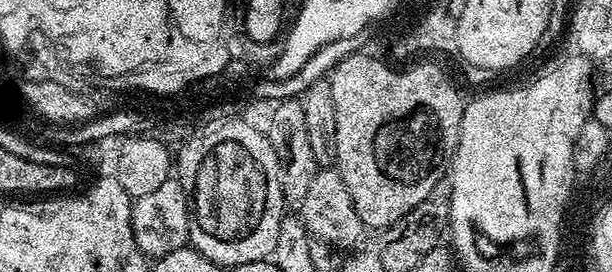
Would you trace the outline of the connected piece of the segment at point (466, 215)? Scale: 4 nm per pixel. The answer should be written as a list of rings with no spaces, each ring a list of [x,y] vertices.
[[[571,54],[568,60],[563,60],[548,76],[539,76],[532,84],[527,84],[524,88],[511,88],[508,92],[491,92],[488,96],[479,96],[475,101],[468,103],[463,109],[463,121],[461,122],[461,130],[459,131],[459,141],[455,147],[455,152],[451,156],[449,165],[449,180],[451,176],[451,204],[449,200],[449,212],[451,208],[451,237],[453,244],[467,244],[467,240],[471,240],[471,228],[467,228],[467,224],[479,224],[479,228],[483,228],[483,232],[491,232],[491,236],[495,236],[495,240],[511,240],[511,236],[531,236],[531,232],[539,232],[539,228],[543,228],[543,224],[547,224],[547,220],[551,220],[551,216],[555,216],[555,212],[559,212],[559,204],[563,204],[563,196],[567,196],[567,187],[571,180],[571,132],[576,132],[579,124],[585,123],[593,112],[593,95],[591,96],[591,67],[592,61],[588,57],[578,54]]]

